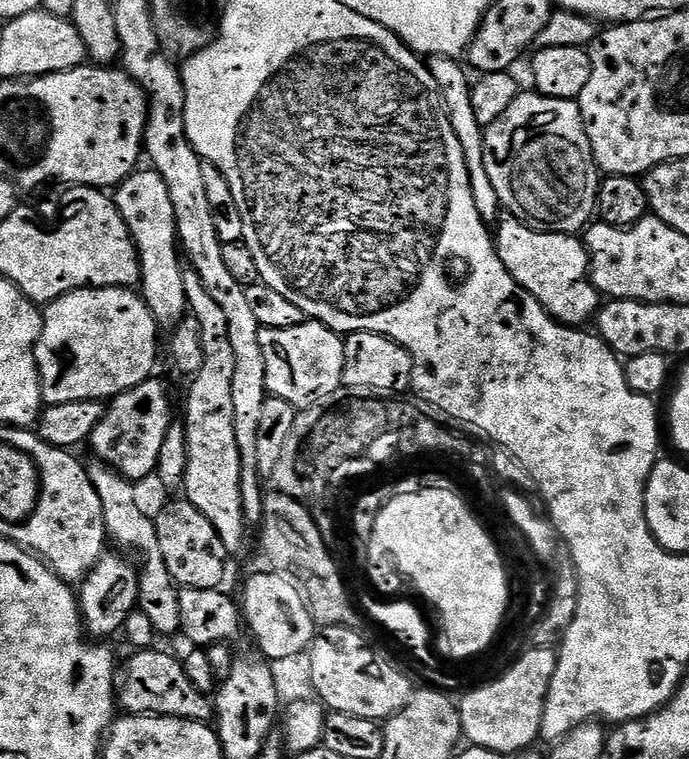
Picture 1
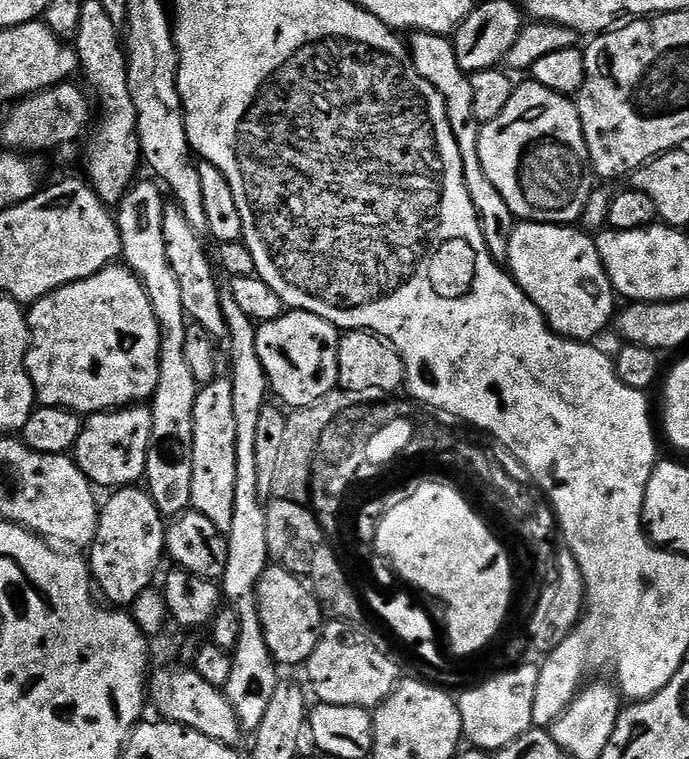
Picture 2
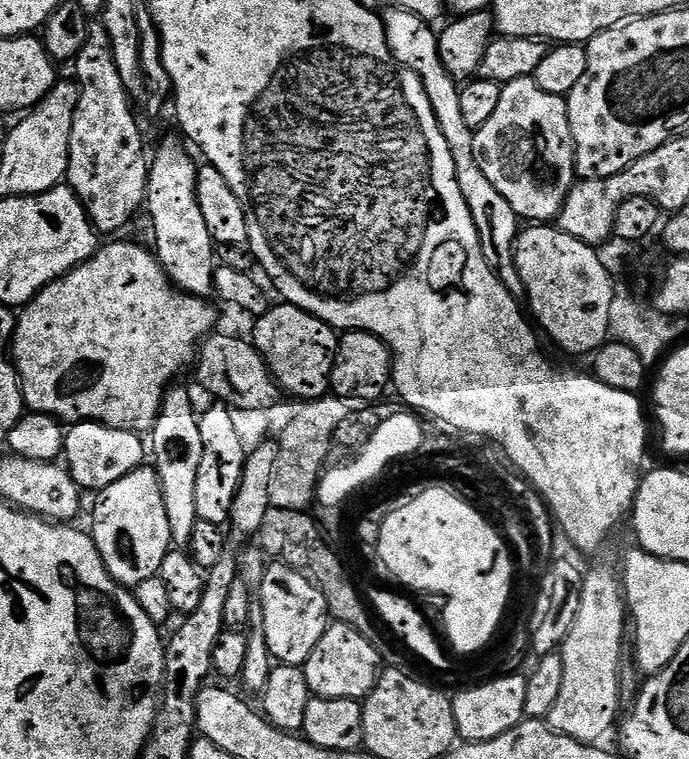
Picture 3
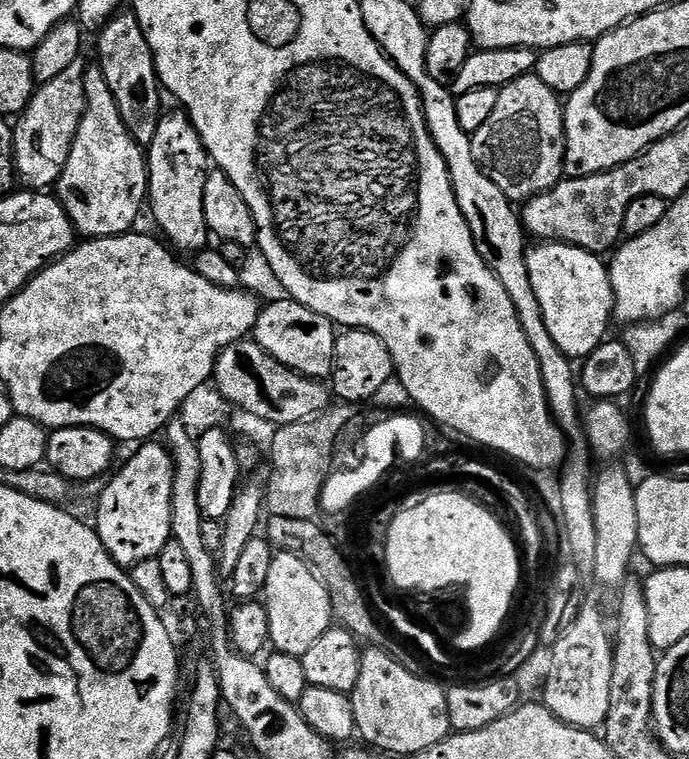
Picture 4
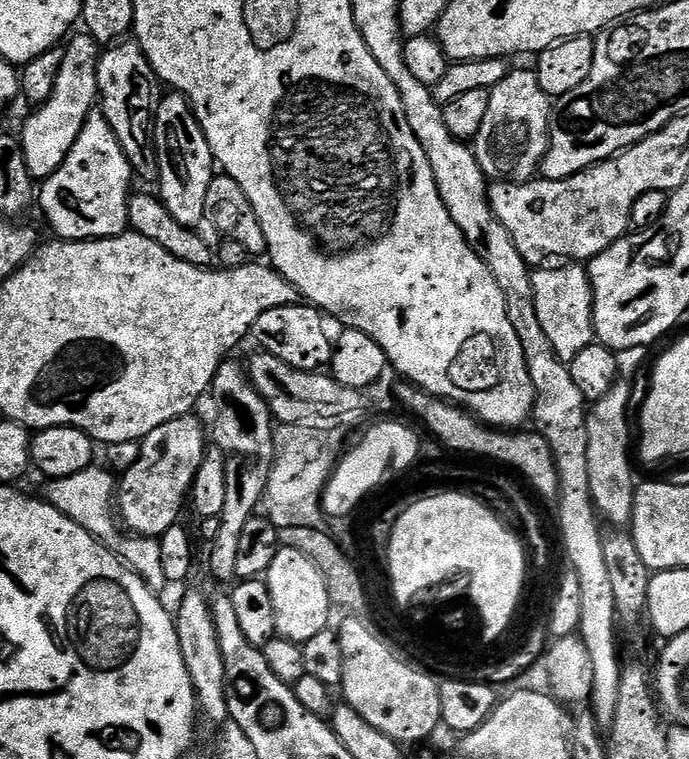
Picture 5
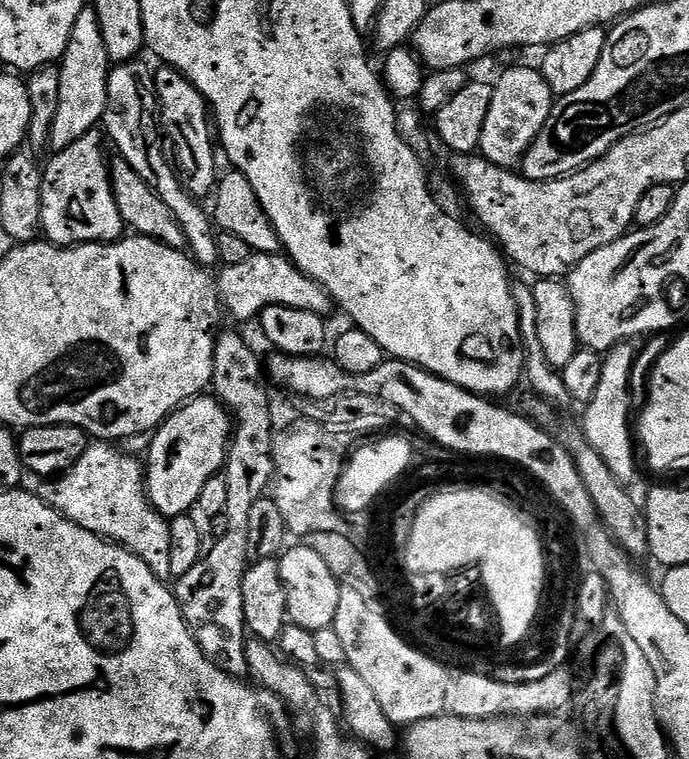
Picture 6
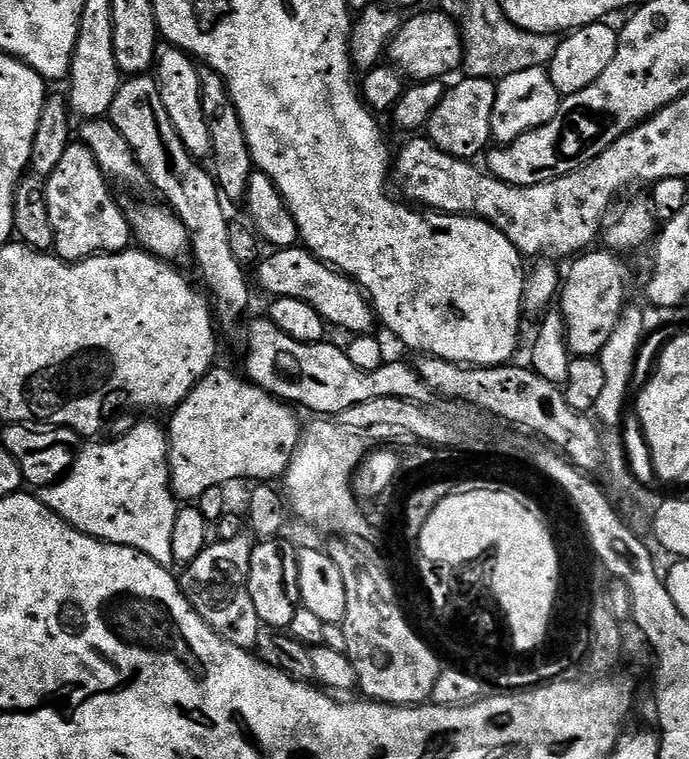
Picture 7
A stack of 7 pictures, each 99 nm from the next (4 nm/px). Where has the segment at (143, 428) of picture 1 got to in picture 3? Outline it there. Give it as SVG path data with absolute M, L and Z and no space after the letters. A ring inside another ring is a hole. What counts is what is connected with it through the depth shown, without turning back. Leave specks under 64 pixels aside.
M76 422L67 429L64 438L63 463L82 490L88 488L98 494L106 486L126 478L135 468L141 467L146 460L146 444L139 440L135 431L127 428L111 428L99 422Z

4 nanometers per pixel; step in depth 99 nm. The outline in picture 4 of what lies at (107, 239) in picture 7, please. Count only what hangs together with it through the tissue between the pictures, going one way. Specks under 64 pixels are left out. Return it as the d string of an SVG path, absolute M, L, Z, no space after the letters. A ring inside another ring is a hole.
M98 66L85 67L84 85L86 86L86 106L82 114L82 122L78 126L78 134L72 143L70 158L54 185L54 192L61 206L66 210L66 214L72 219L72 226L77 233L88 238L123 236L135 229L132 227L135 226L140 211L145 211L146 208L148 198L146 152L130 134L130 130L126 130L126 122L122 122L122 114L118 114L114 94L110 94L110 86L106 83L106 74L102 74Z

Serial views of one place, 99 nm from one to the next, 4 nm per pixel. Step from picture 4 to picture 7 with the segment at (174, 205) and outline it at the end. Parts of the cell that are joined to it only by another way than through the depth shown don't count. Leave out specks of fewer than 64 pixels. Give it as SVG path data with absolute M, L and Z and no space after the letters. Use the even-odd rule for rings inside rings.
M160 42L156 45L156 62L154 65L154 79L162 106L166 106L166 114L186 150L193 158L207 157L212 151L210 134L206 130L206 118L202 114L202 90L200 89L200 73L197 61L181 48L173 44Z

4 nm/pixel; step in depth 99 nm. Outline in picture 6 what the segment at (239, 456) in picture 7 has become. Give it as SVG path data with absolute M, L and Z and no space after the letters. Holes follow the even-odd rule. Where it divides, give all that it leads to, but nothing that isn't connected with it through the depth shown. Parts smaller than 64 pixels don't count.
M212 394L189 400L156 429L146 459L148 500L156 511L171 518L191 513L199 505L202 486L218 475L228 459L233 431L233 417Z

